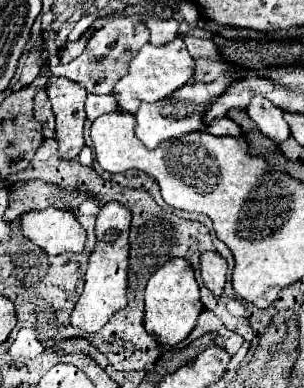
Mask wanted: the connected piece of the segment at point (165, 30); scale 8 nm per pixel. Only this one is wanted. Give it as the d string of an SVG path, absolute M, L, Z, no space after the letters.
M150 18L146 24L150 28L150 44L154 46L164 46L178 36L180 24L174 18Z

